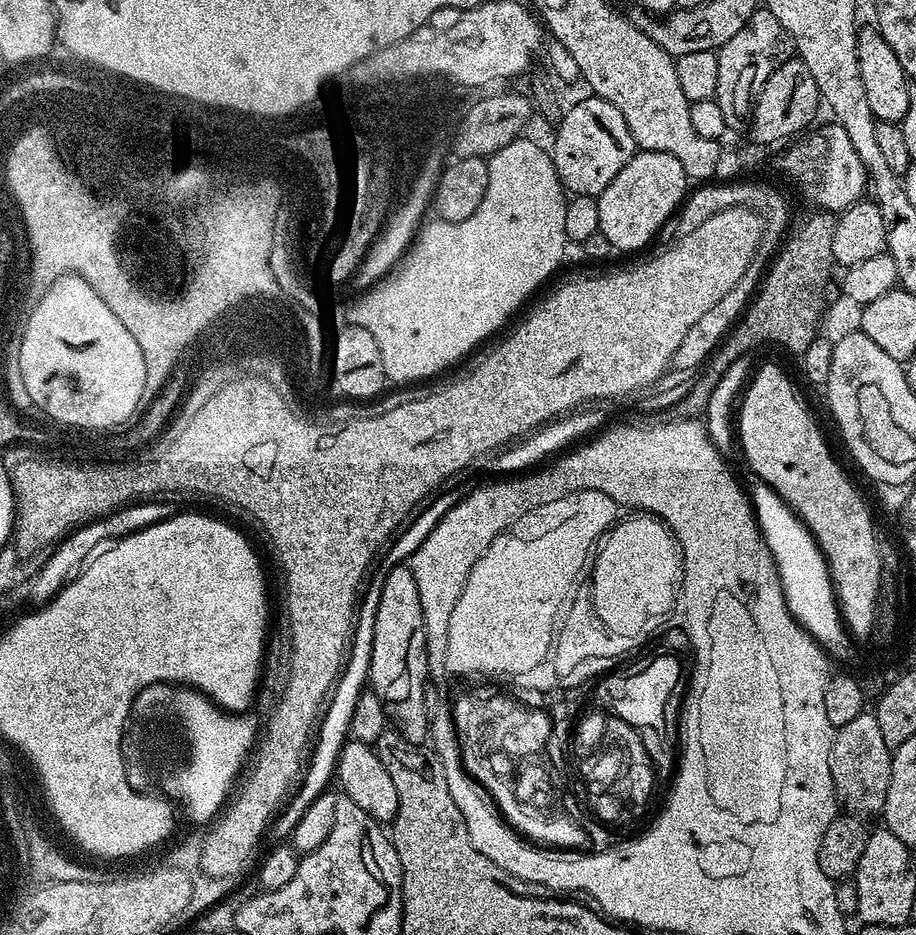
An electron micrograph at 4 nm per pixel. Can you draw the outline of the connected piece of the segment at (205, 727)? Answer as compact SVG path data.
M151 683L135 696L131 715L140 720L172 720L184 734L184 748L174 756L160 752L159 744L152 738L125 737L122 744L124 769L128 783L136 791L147 791L148 784L158 783L159 793L182 802L187 818L194 826L212 823L227 803L242 764L249 759L263 727L261 715L254 710L231 714L213 704L203 692L187 685Z

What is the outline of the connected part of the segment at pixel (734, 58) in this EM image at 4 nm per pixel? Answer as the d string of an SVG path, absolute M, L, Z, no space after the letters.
M757 10L742 26L742 30L716 52L718 84L714 99L725 118L732 116L732 108L751 109L762 78L772 71L774 62L783 62L789 56L790 37L778 18L774 18L774 14L767 10Z

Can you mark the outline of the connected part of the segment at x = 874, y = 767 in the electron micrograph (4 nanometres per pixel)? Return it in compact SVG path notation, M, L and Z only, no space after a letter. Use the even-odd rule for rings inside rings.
M860 713L853 722L844 724L837 731L831 750L831 780L834 782L837 801L845 811L862 818L879 815L883 811L886 790L890 784L891 753L892 750L883 741L875 713Z

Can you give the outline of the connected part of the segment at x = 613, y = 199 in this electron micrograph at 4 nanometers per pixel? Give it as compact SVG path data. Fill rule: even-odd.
M637 151L624 161L622 170L618 170L616 177L595 197L599 235L606 237L617 253L647 249L685 199L688 186L690 179L678 158L668 153Z

